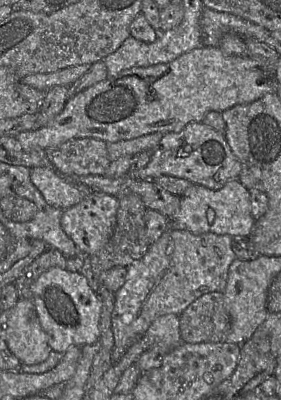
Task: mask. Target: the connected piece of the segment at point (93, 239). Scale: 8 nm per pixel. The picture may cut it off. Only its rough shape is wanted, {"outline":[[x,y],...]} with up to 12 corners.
{"outline":[[90,193],[62,211],[82,254],[98,253],[116,225],[119,199]]}

